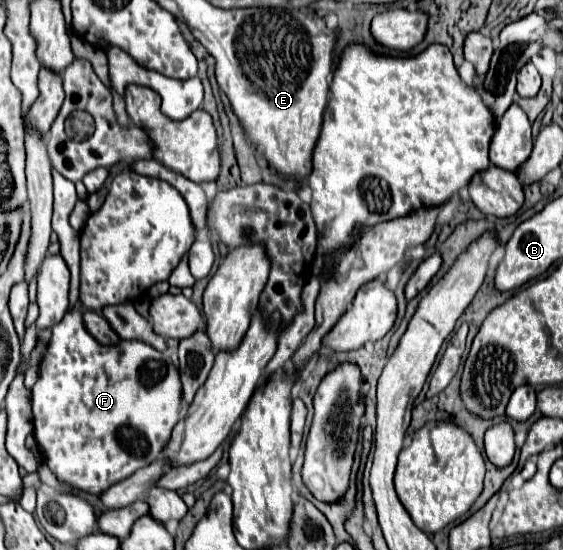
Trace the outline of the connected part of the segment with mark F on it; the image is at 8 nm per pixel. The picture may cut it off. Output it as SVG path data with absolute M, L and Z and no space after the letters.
M77 302L65 316L61 322L57 322L51 328L53 336L51 342L47 346L47 352L41 360L39 366L39 380L31 390L31 402L33 402L33 426L35 426L35 440L37 440L37 448L43 456L43 462L49 466L49 470L55 474L55 478L63 484L69 484L71 488L79 490L79 492L87 492L87 494L95 494L99 496L105 488L129 478L135 470L155 462L161 456L163 446L167 444L173 426L179 420L179 410L181 410L181 380L179 380L179 372L175 370L175 366L171 364L171 358L163 352L157 352L155 348L151 348L145 342L139 340L121 340L117 346L101 346L97 344L97 340L93 340L93 336L87 332L85 324L83 324L83 304Z

